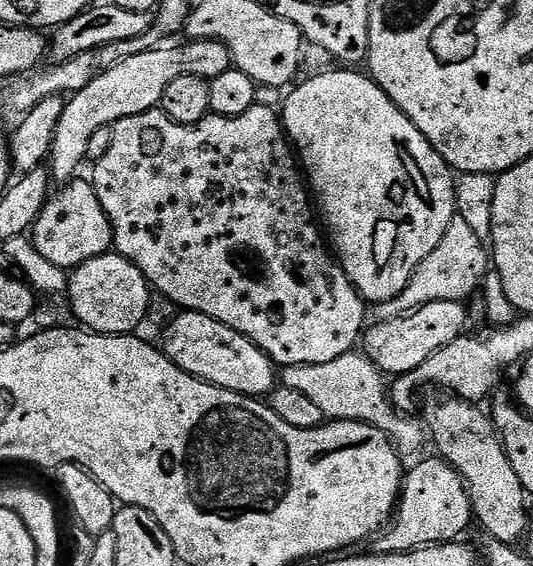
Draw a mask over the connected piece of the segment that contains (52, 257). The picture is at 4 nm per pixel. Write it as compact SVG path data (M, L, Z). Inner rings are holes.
M72 178L62 185L59 193L48 199L47 205L35 220L29 239L34 244L37 254L53 262L53 266L61 266L68 270L80 268L87 260L104 256L112 251L111 223L97 198L95 188L90 179Z

